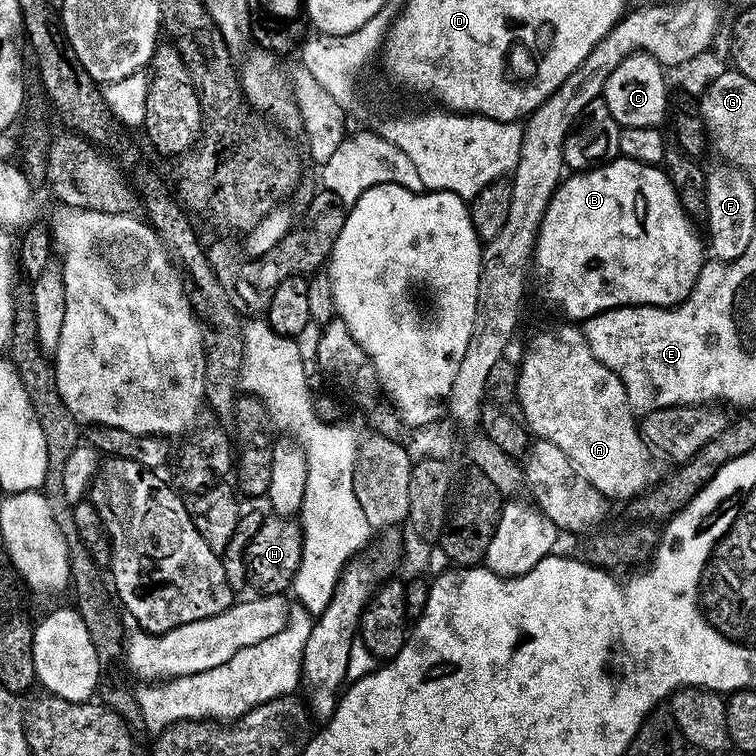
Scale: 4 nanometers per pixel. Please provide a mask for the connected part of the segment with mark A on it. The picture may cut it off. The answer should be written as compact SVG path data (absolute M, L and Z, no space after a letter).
M560 322L557 328L544 328L532 336L524 361L519 361L518 408L524 411L522 420L533 437L549 440L570 458L572 465L579 470L605 498L617 496L620 502L627 502L640 495L653 483L657 475L652 465L652 452L638 423L634 405L628 399L628 392L620 376L609 370L590 350L588 339L575 323Z

